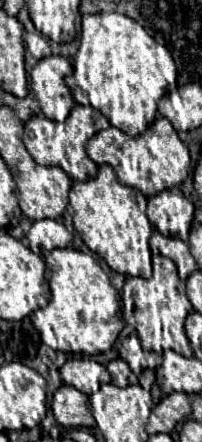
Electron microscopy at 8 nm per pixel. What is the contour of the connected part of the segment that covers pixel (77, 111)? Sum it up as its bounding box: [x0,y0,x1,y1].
[23,105,97,181]

